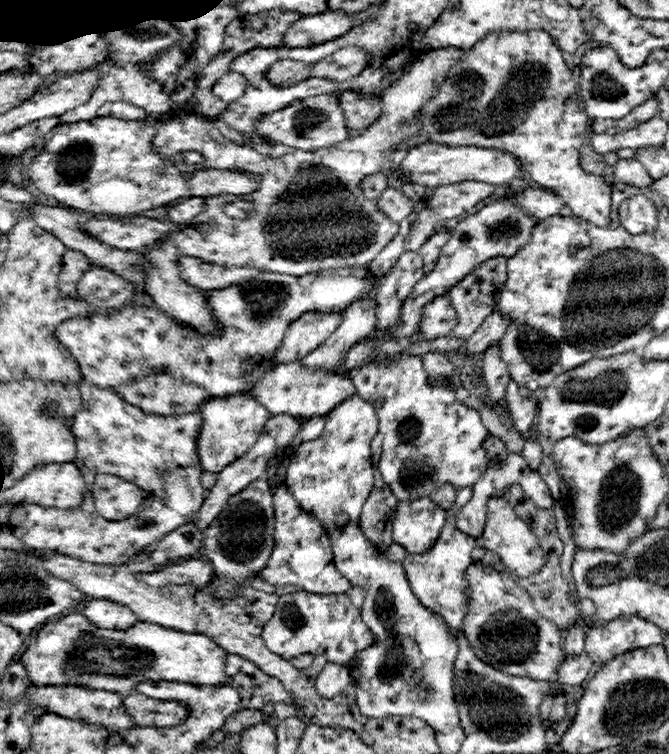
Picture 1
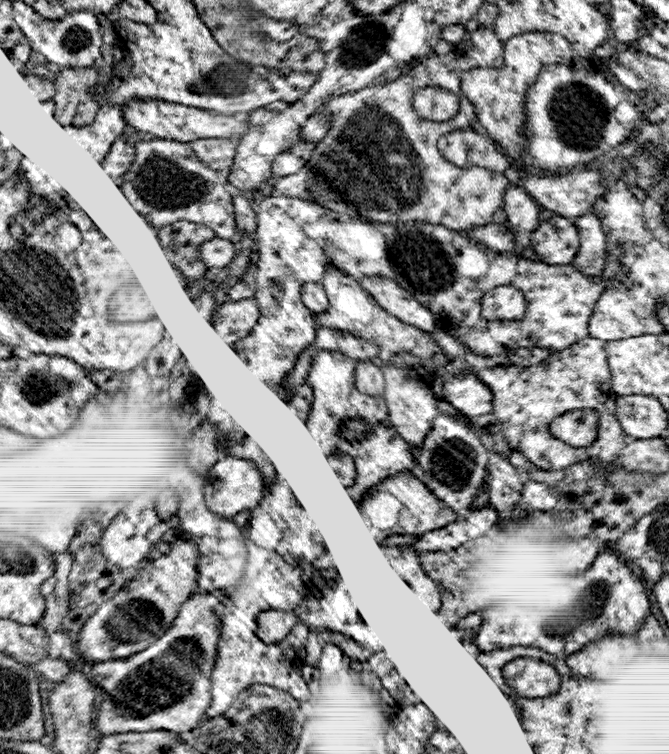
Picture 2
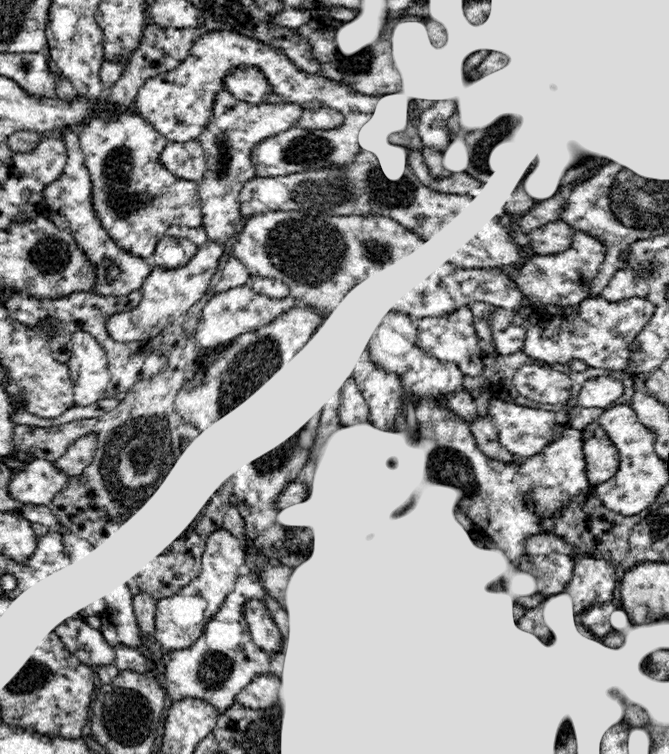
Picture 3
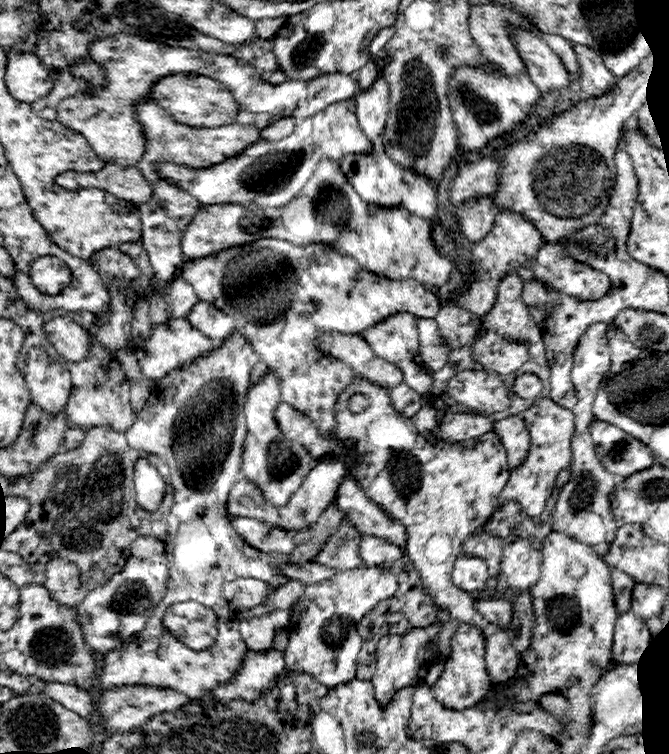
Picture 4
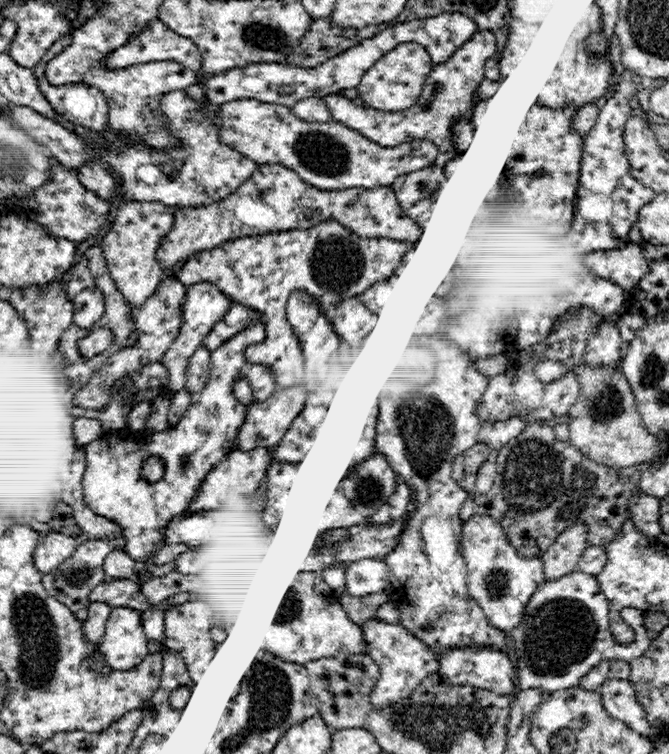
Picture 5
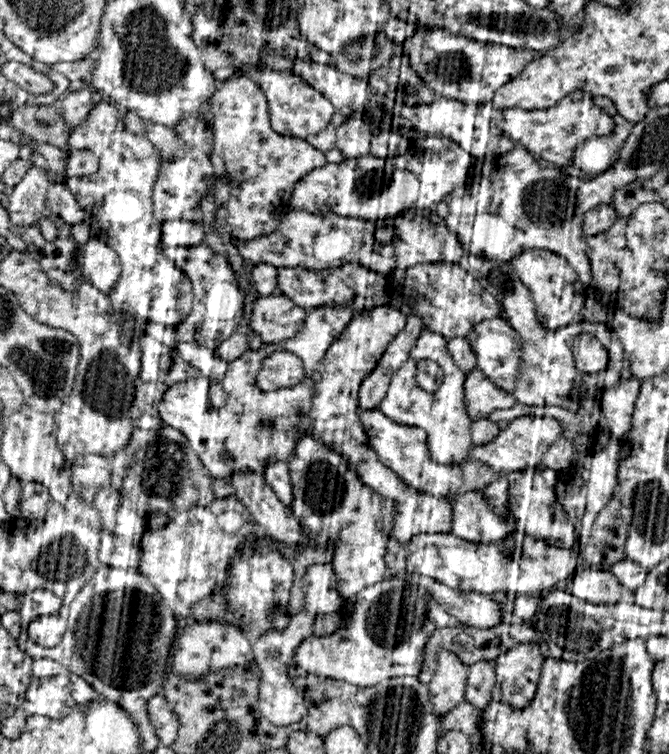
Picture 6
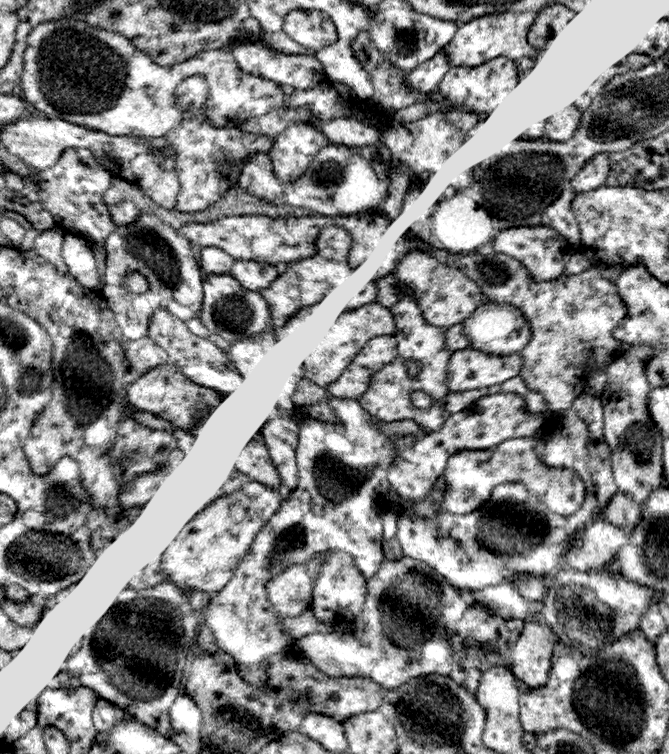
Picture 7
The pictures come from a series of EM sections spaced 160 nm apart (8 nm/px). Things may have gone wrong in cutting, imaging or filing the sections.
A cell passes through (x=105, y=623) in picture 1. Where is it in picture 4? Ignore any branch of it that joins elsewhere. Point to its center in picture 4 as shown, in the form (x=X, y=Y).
(x=469, y=574)

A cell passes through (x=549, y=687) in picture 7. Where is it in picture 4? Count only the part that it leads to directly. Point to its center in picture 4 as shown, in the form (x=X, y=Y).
(x=574, y=599)

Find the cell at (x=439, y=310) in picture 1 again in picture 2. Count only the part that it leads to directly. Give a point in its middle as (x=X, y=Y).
(x=218, y=252)

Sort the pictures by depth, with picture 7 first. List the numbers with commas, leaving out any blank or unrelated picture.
7, 6, 5, 4, 3, 2, 1

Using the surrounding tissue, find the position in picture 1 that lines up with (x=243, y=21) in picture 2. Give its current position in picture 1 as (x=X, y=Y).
(x=429, y=53)

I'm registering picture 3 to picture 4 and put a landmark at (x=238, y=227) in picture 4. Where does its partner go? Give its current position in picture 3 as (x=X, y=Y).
(x=284, y=199)

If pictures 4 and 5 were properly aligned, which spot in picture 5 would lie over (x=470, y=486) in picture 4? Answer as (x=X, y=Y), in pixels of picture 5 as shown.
(x=113, y=484)

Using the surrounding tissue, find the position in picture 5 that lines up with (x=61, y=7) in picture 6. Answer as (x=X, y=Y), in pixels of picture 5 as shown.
(x=661, y=19)

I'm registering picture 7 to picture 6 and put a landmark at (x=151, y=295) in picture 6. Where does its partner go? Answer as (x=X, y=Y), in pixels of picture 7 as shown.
(x=121, y=284)

